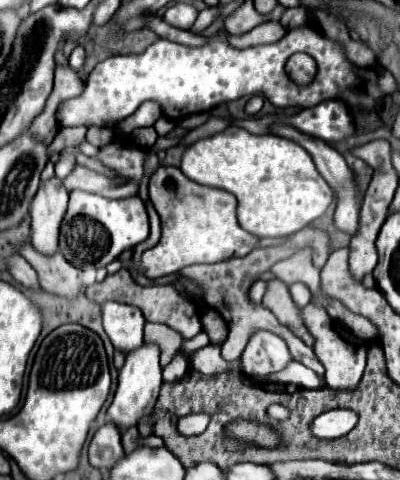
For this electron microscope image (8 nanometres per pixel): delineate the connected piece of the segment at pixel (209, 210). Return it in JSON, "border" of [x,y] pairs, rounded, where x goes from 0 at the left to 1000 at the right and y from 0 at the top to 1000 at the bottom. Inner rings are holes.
{"border":[[[395,346],[375,363],[370,404],[405,458],[405,496],[385,517],[355,525],[340,563],[375,583],[440,571],[480,550],[540,550],[585,533],[615,533],[645,504],[645,496],[600,475],[590,458],[590,413],[575,400],[505,388],[465,371],[450,350]]]}

